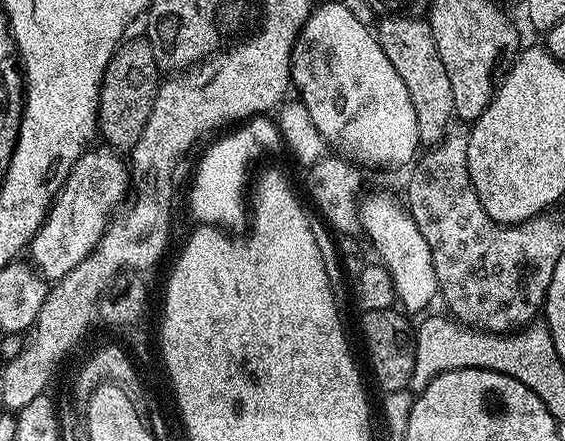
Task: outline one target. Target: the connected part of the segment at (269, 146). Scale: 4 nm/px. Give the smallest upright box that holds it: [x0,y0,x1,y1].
[189,115,282,228]

